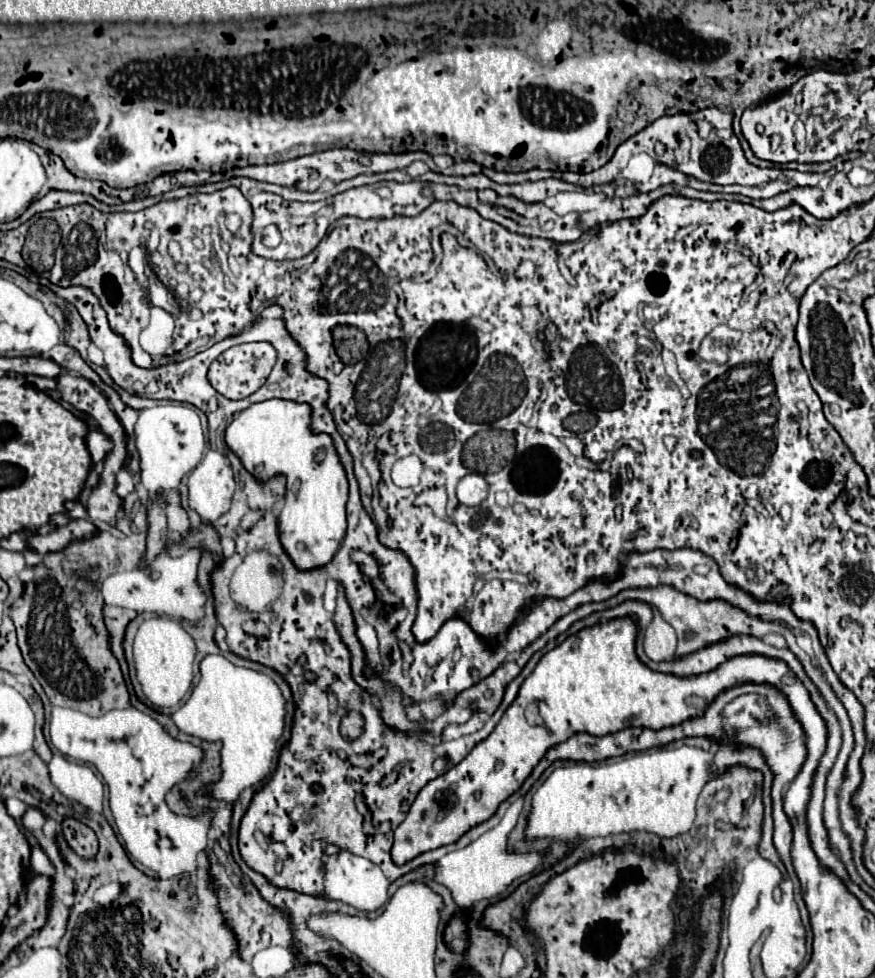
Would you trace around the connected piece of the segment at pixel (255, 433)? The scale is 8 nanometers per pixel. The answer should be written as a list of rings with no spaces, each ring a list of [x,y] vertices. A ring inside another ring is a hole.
[[[265,399],[265,401],[253,403],[235,415],[231,425],[227,427],[225,441],[227,441],[227,447],[241,459],[243,467],[251,475],[257,475],[263,481],[279,473],[287,477],[285,507],[279,515],[279,537],[281,537],[283,549],[291,555],[293,563],[303,571],[327,565],[337,553],[339,543],[347,529],[345,503],[347,503],[349,487],[347,487],[347,475],[345,475],[343,463],[335,451],[331,435],[315,433],[311,429],[311,405],[289,401],[289,399]]]

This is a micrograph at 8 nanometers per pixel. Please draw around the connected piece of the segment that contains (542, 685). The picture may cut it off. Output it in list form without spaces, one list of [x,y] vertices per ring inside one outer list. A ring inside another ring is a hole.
[[[617,617],[611,621],[597,623],[593,627],[585,627],[575,635],[569,635],[561,645],[547,651],[533,673],[521,683],[519,693],[515,701],[507,707],[501,721],[493,729],[493,733],[483,739],[479,745],[473,747],[473,751],[455,767],[439,775],[437,779],[429,781],[417,795],[417,799],[411,805],[411,811],[407,813],[405,821],[395,829],[395,843],[391,849],[391,857],[395,863],[403,865],[417,857],[419,853],[437,849],[441,845],[455,843],[463,833],[467,833],[471,827],[483,823],[489,819],[499,803],[503,803],[507,797],[511,797],[527,779],[527,775],[533,771],[533,767],[539,763],[539,759],[547,753],[547,747],[553,747],[555,743],[567,741],[571,735],[585,731],[589,735],[607,735],[621,731],[623,727],[653,727],[651,725],[651,701],[647,701],[647,695],[643,695],[643,689],[639,689],[639,671],[643,671],[643,663],[639,661],[635,653],[635,639],[637,639],[637,623],[633,617]],[[529,703],[535,703],[539,707],[539,715],[543,719],[541,727],[533,727],[527,723],[523,711]]]

